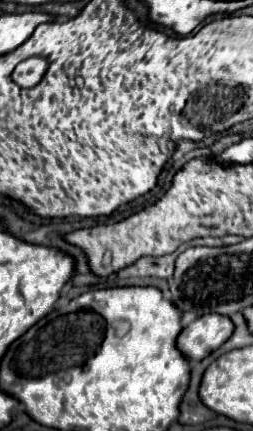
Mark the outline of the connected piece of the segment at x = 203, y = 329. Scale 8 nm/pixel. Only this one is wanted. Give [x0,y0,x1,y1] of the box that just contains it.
[177,314,235,360]

